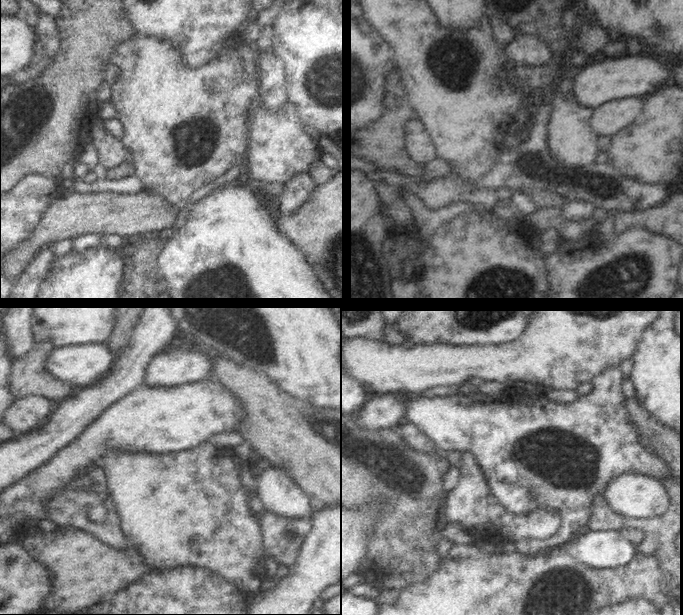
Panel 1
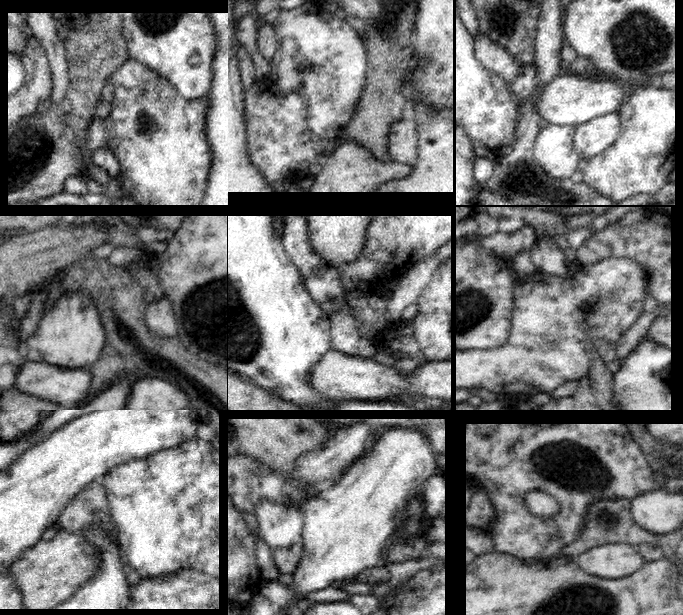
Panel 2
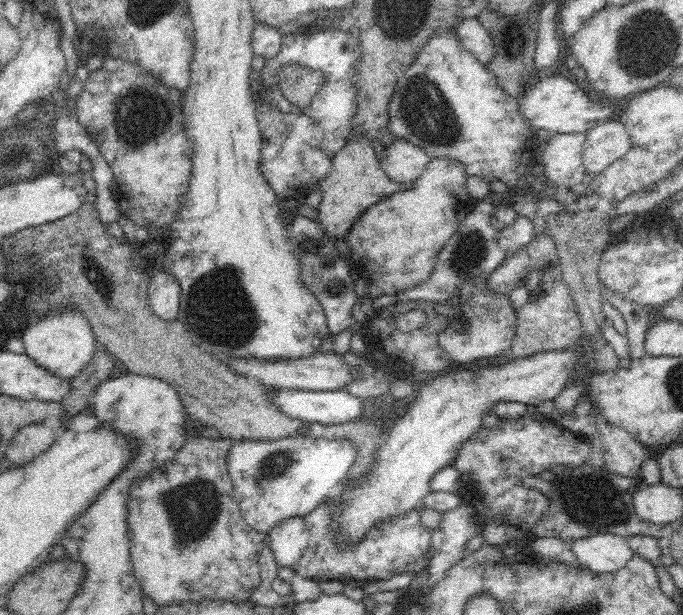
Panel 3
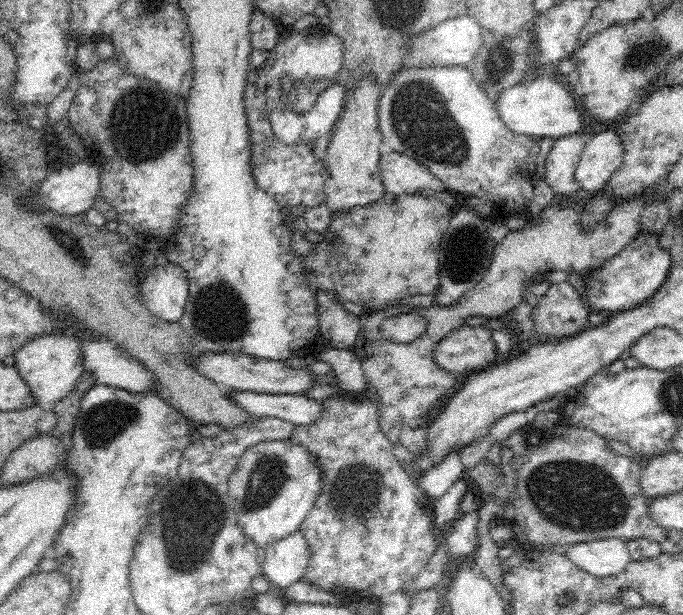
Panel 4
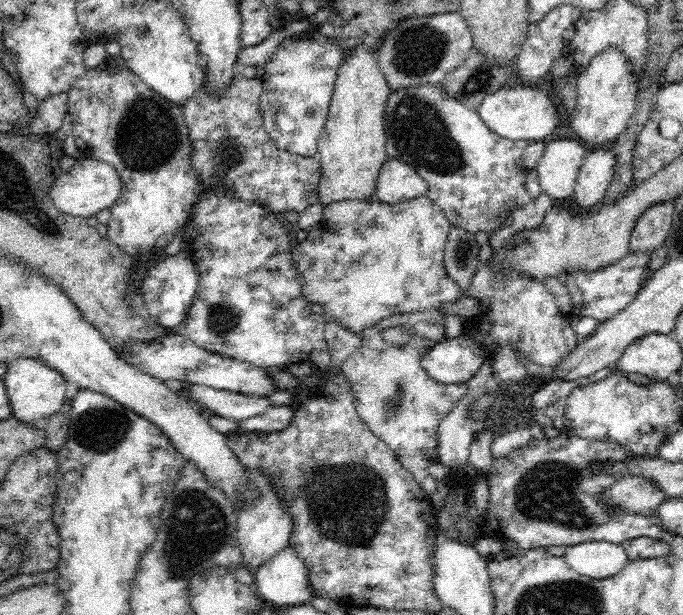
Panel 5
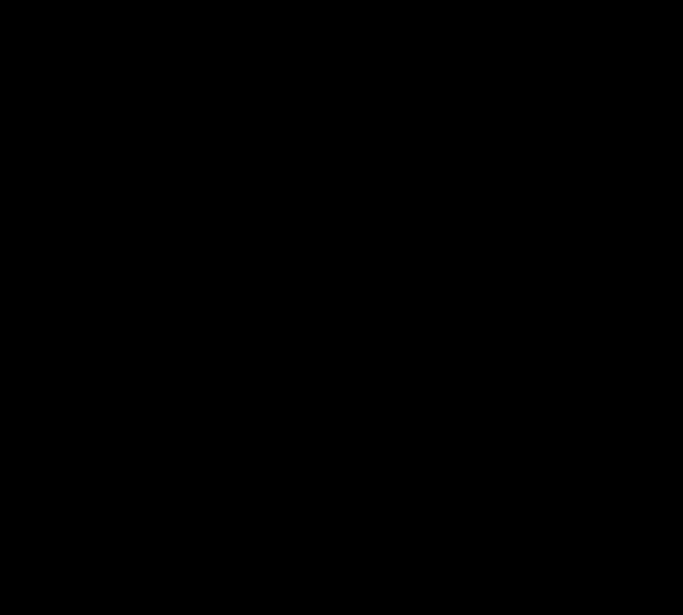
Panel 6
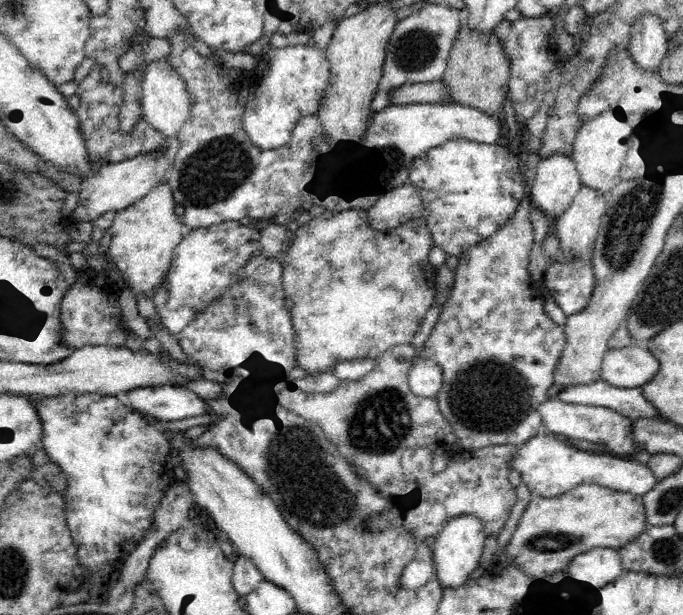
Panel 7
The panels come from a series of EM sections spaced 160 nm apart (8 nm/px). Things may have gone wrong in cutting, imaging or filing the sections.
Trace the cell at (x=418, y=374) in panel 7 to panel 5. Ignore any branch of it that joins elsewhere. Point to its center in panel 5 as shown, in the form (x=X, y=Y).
(x=457, y=360)

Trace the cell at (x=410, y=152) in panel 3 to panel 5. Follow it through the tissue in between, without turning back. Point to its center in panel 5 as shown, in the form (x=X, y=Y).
(x=397, y=183)

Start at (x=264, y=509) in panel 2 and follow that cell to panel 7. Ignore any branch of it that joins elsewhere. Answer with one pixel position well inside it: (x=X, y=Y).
(x=267, y=602)

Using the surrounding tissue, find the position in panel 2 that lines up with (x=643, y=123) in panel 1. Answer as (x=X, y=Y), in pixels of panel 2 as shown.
(x=626, y=133)

